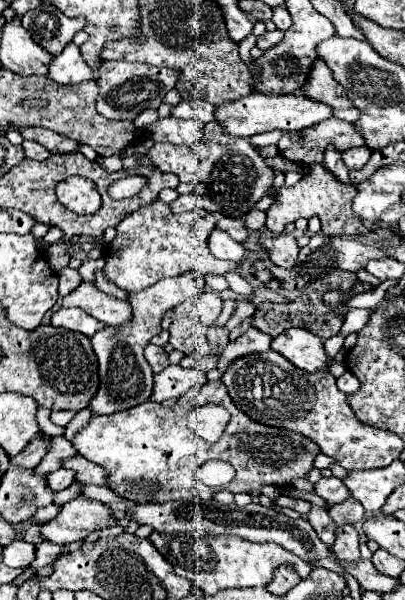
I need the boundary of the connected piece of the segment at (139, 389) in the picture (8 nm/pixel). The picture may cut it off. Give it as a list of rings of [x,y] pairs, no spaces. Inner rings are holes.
[[[185,273],[171,279],[161,279],[155,285],[129,293],[129,305],[133,307],[133,321],[125,327],[105,327],[97,331],[91,339],[93,351],[99,361],[99,389],[89,403],[89,411],[93,415],[109,415],[129,407],[137,407],[149,401],[153,391],[153,371],[143,357],[143,349],[149,345],[153,335],[161,333],[161,317],[169,307],[177,307],[187,299],[199,295],[205,287],[205,279],[197,273]]]

